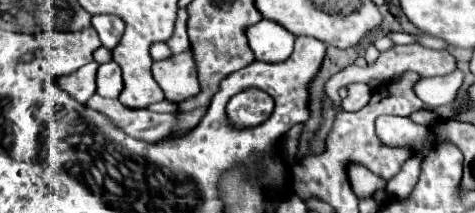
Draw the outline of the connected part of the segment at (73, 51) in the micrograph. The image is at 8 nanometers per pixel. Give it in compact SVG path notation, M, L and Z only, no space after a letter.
M85 28L81 32L53 32L53 50L45 52L45 62L51 62L55 58L57 72L65 70L63 74L73 74L81 66L93 60L93 50L101 46L99 36L93 28Z

